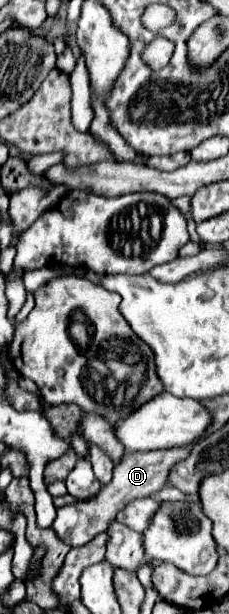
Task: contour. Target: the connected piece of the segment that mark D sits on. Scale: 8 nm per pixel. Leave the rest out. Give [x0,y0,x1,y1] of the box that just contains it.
[53,447,191,547]

